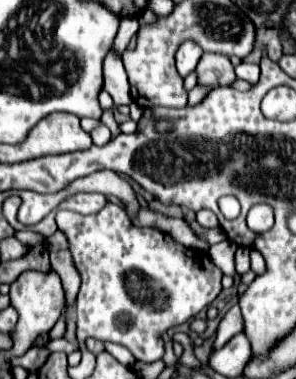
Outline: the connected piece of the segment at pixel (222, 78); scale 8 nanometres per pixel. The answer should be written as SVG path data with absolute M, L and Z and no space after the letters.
M203 53L197 65L197 85L201 87L229 87L235 81L235 71L229 57L219 53Z

